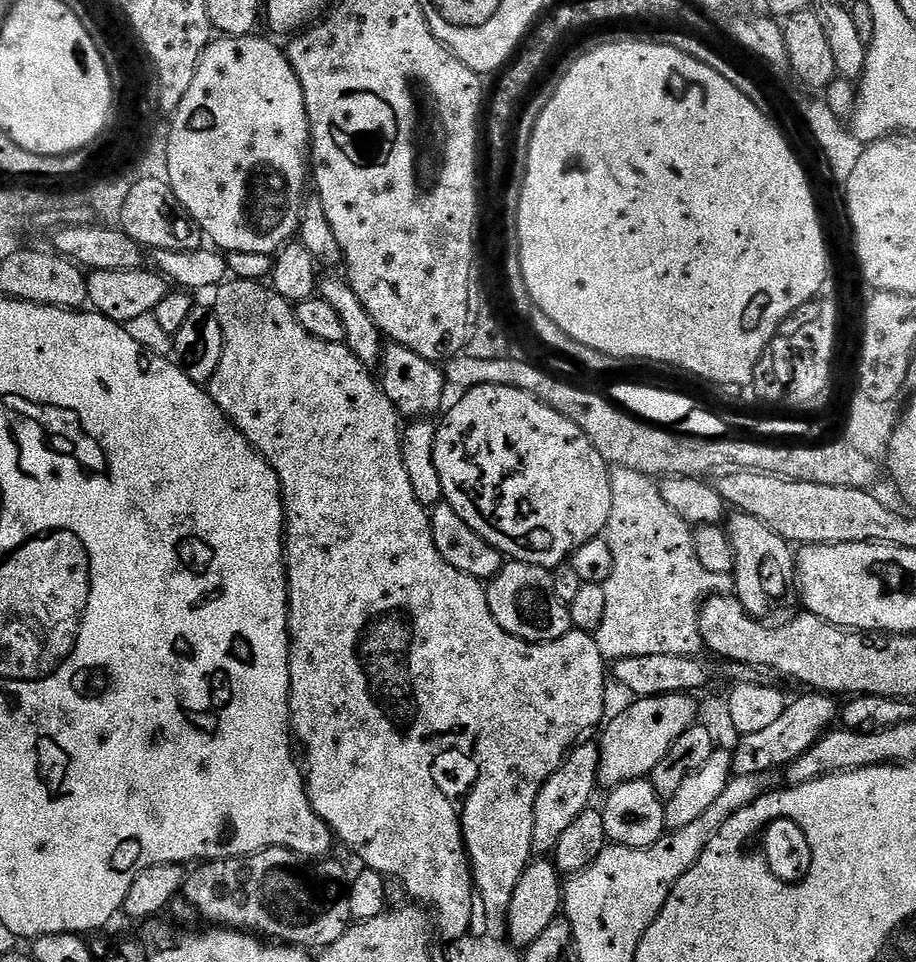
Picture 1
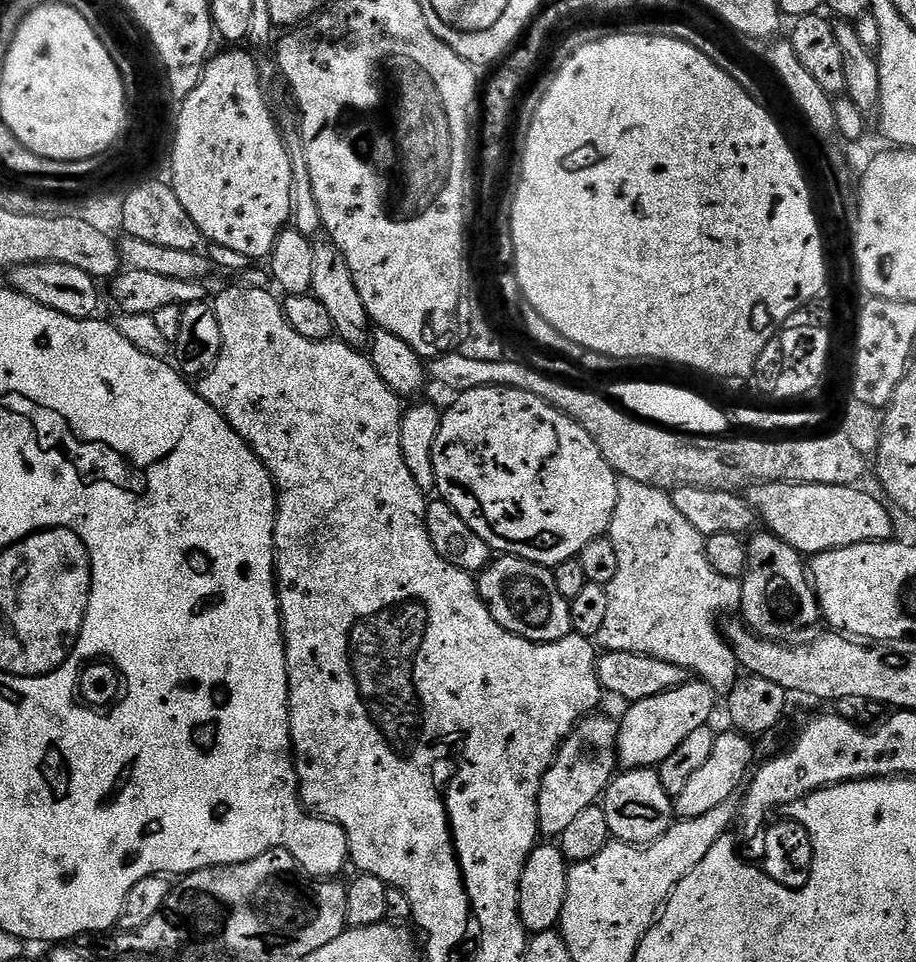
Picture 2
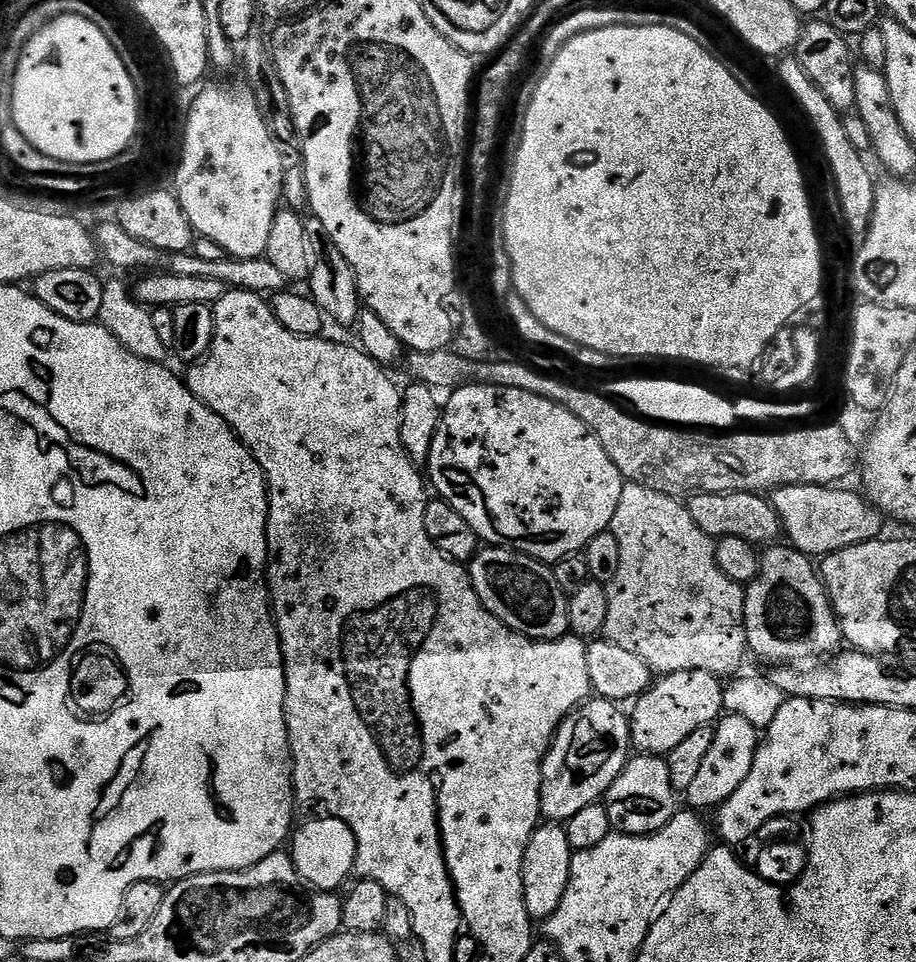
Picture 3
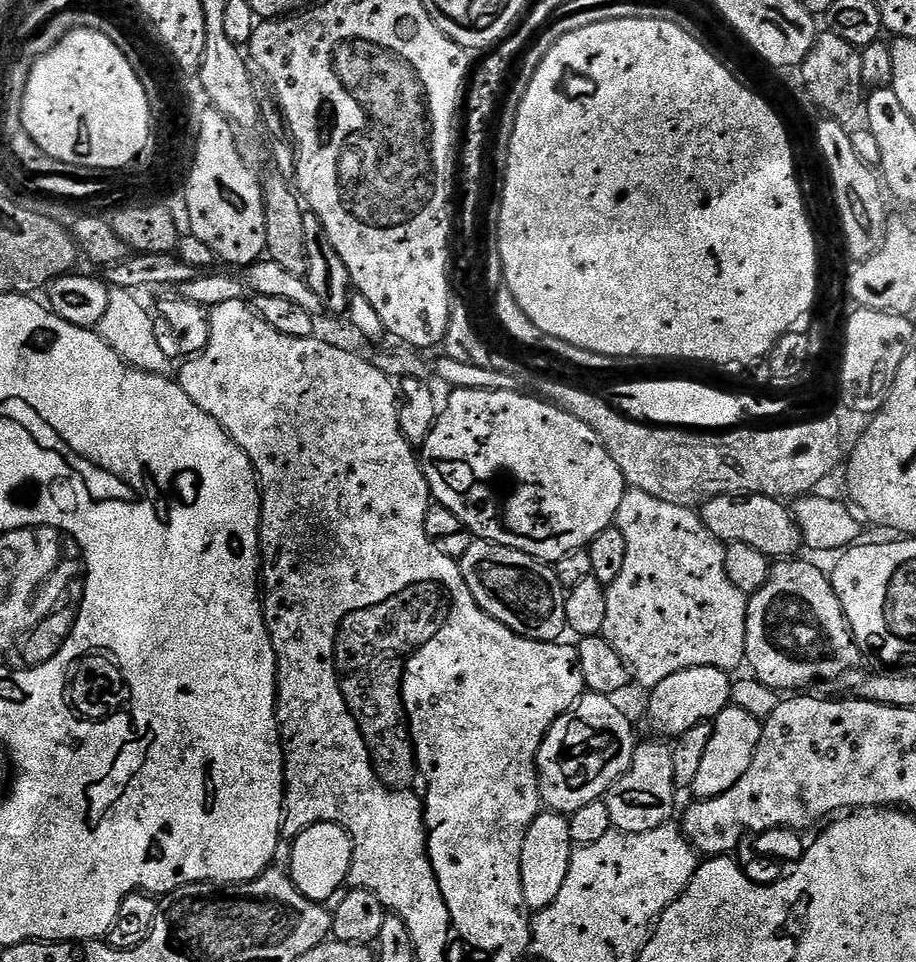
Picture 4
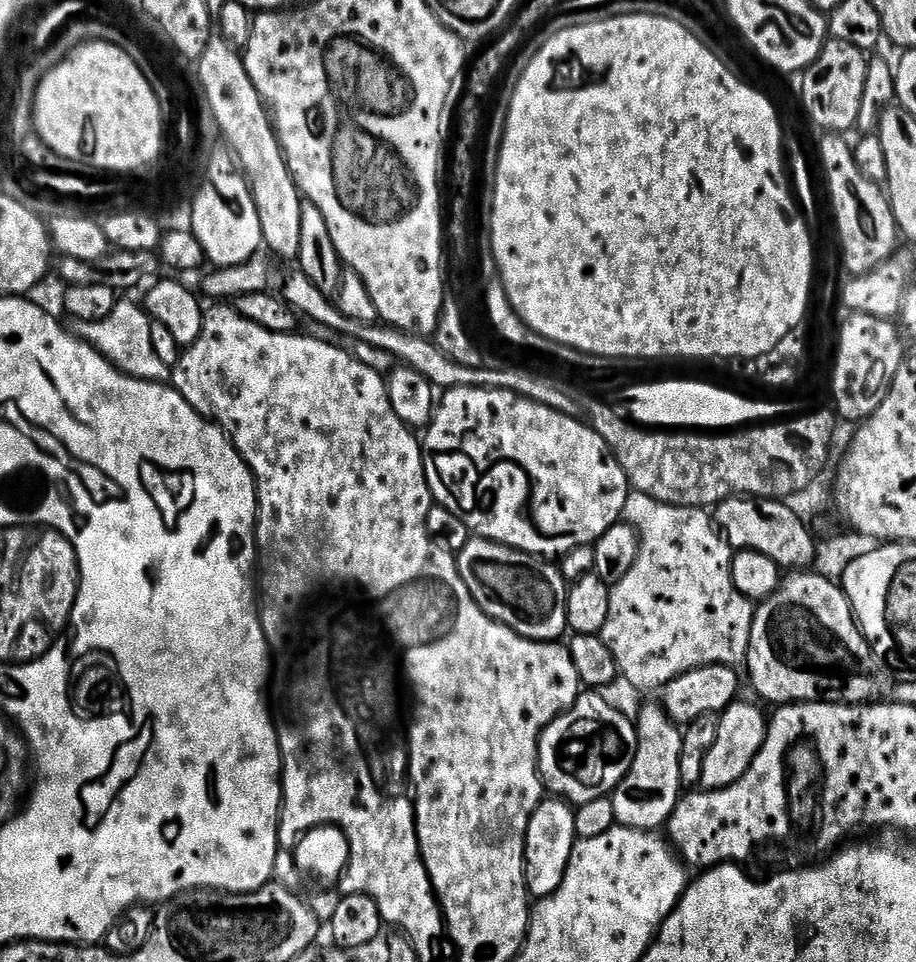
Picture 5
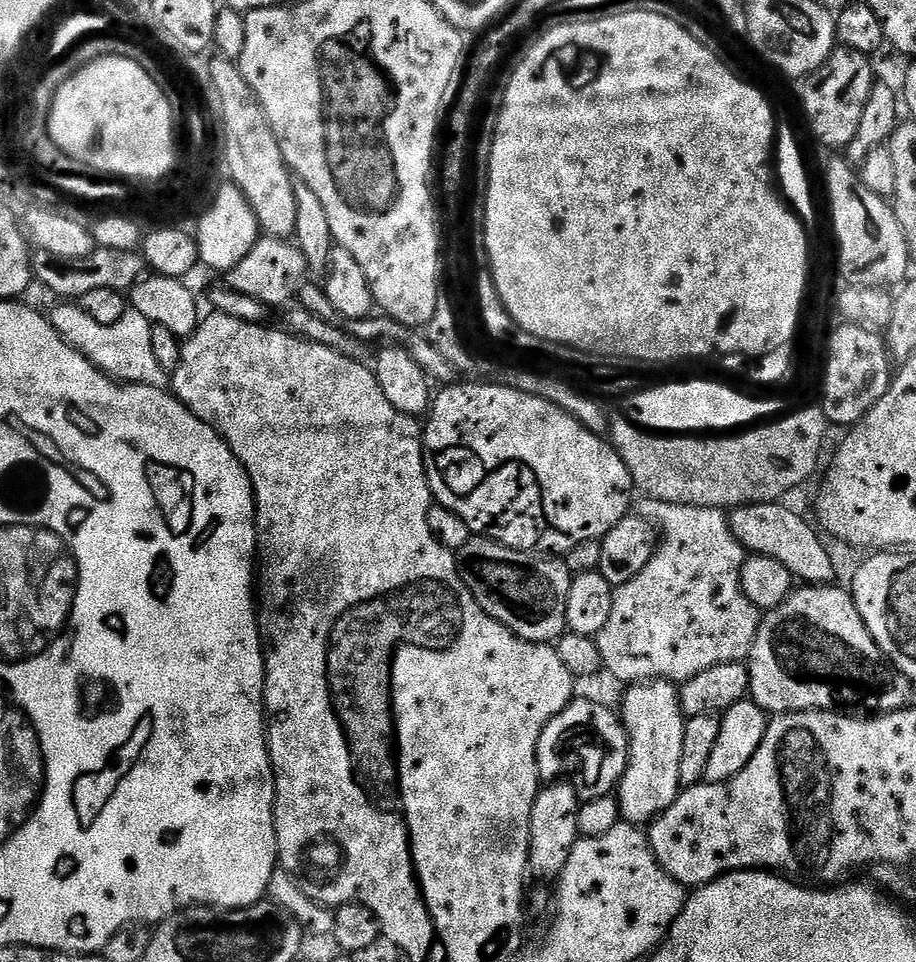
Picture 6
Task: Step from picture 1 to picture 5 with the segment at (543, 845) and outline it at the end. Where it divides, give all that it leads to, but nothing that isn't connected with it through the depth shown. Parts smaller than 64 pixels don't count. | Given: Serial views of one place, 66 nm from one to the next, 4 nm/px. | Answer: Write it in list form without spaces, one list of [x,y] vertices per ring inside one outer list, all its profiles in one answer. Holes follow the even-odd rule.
[[[588,690],[576,699],[576,704],[570,711],[553,720],[547,730],[540,735],[540,778],[544,781],[545,789],[553,797],[566,800],[573,806],[594,802],[594,798],[602,798],[615,792],[622,778],[626,778],[634,762],[637,746],[638,738],[633,717],[619,712],[604,694]]]

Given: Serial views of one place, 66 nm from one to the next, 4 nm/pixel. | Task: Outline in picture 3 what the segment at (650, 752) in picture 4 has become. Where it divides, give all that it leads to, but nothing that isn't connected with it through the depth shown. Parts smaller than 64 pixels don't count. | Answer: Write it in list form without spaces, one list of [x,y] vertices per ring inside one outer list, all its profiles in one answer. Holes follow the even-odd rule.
[[[636,754],[618,774],[606,797],[610,822],[617,833],[625,836],[648,836],[656,832],[678,810],[678,793],[672,789],[668,761],[662,756]]]

